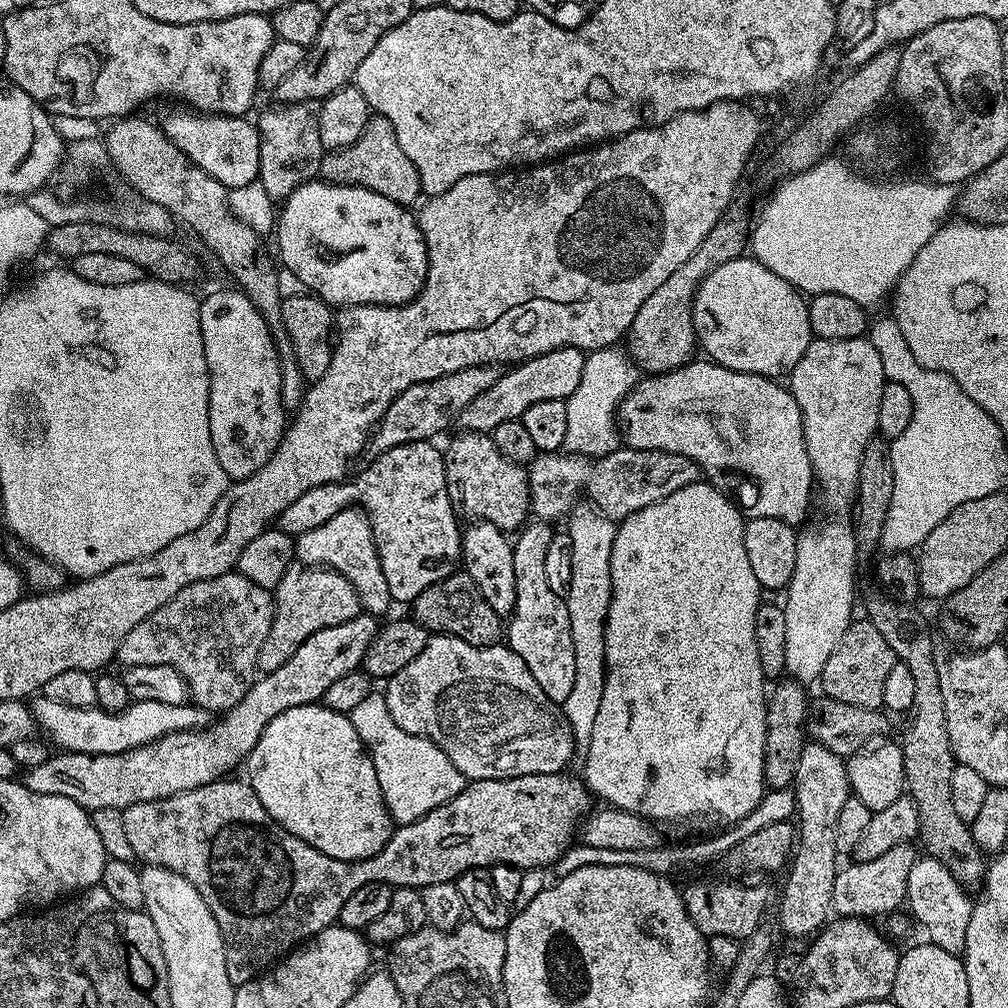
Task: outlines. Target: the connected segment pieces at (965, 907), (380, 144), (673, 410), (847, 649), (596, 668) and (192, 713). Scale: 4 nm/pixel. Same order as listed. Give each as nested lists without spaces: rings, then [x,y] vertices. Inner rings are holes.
[[[927,854],[921,855],[910,866],[906,908],[911,919],[924,924],[924,932],[931,943],[942,946],[942,950],[963,953],[966,946],[966,930],[970,926],[970,914],[974,903],[973,897],[956,881],[954,874]],[[912,911],[912,912],[911,912]],[[916,919],[916,920],[915,920]]]
[[[375,114],[369,115],[358,142],[345,148],[325,151],[320,163],[319,179],[325,184],[369,188],[382,194],[382,198],[390,198],[390,202],[405,206],[415,205],[422,196],[420,175],[418,170],[414,170],[414,162],[406,158],[402,146],[398,146],[398,138],[394,138],[394,126],[390,126],[386,118]]]
[[[693,358],[682,365],[681,368],[645,375],[643,378],[637,379],[632,390],[626,394],[626,398],[620,403],[618,427],[622,433],[623,443],[627,447],[637,448],[638,450],[662,450],[663,452],[673,452],[690,458],[700,467],[703,479],[720,489],[721,492],[731,496],[736,507],[744,513],[745,517],[778,518],[782,522],[793,526],[803,525],[805,523],[803,520],[808,516],[808,507],[812,504],[814,477],[810,466],[810,454],[806,454],[806,438],[802,430],[802,410],[798,410],[798,402],[792,396],[791,391],[785,385],[783,388],[780,384],[783,383],[766,376],[724,368],[721,364],[707,358]]]
[[[866,618],[853,619],[852,625],[842,634],[842,642],[830,654],[818,684],[824,687],[823,695],[830,700],[846,702],[850,706],[879,709],[886,694],[886,677],[897,663],[894,650]]]
[[[591,502],[573,504],[566,523],[572,559],[566,599],[570,610],[570,635],[574,637],[574,687],[570,689],[562,711],[572,731],[573,741],[577,745],[586,746],[594,734],[594,721],[598,715],[598,705],[602,703],[602,690],[606,682],[604,623],[612,597],[610,550],[614,550],[618,524]]]
[[[36,694],[31,697],[30,707],[37,729],[41,733],[45,732],[43,735],[53,745],[56,743],[57,749],[82,754],[122,754],[138,746],[153,744],[166,734],[189,732],[192,728],[207,728],[210,723],[209,712],[191,702],[170,706],[170,702],[133,700],[120,712],[107,712],[95,706],[83,708],[70,706],[66,702],[54,702],[54,698]]]

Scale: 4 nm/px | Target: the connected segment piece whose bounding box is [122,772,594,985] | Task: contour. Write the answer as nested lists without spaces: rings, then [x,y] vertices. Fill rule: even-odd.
[[[564,772],[522,774],[518,778],[510,778],[509,780],[473,780],[465,783],[462,791],[454,798],[450,798],[450,802],[430,810],[430,814],[426,814],[414,822],[399,825],[386,842],[386,846],[382,846],[382,850],[378,850],[378,854],[361,860],[330,858],[330,854],[322,854],[322,850],[314,850],[314,846],[310,846],[306,842],[302,842],[302,838],[290,834],[281,824],[274,822],[270,818],[270,814],[266,814],[266,806],[262,806],[262,802],[258,802],[258,794],[254,794],[252,787],[243,779],[221,778],[210,782],[206,786],[186,790],[182,794],[174,794],[161,800],[138,802],[134,806],[123,809],[122,827],[126,829],[126,839],[130,841],[130,847],[134,849],[137,861],[143,862],[145,865],[153,864],[154,866],[162,866],[166,870],[174,870],[174,874],[182,874],[182,878],[186,878],[186,882],[190,882],[190,886],[194,886],[194,890],[198,890],[198,894],[202,894],[202,898],[206,898],[206,906],[210,906],[210,914],[214,914],[214,918],[218,922],[218,930],[222,930],[224,949],[226,950],[226,974],[230,974],[230,982],[237,985],[250,982],[255,976],[259,976],[261,972],[271,968],[285,954],[311,940],[322,930],[332,927],[339,921],[342,906],[348,901],[350,894],[354,894],[354,890],[358,890],[361,886],[366,886],[370,882],[391,884],[393,889],[422,889],[426,886],[434,886],[434,882],[454,882],[466,870],[490,869],[495,864],[509,864],[521,870],[544,868],[547,864],[548,867],[555,865],[562,853],[573,847],[578,836],[578,825],[594,808],[594,797],[589,792],[587,784],[584,783],[583,779],[576,777],[575,780],[574,777],[568,775]]]

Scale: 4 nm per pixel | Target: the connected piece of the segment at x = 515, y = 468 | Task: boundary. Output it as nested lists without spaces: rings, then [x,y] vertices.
[[[461,431],[443,449],[446,482],[460,491],[466,511],[477,521],[493,524],[505,534],[524,527],[530,516],[528,474],[521,465],[502,458],[491,435],[483,432]]]

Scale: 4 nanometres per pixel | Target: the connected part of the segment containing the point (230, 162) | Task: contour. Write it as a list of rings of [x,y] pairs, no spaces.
[[[172,106],[172,109],[158,120],[160,128],[210,178],[218,178],[224,187],[231,190],[238,186],[246,186],[258,179],[260,167],[258,154],[260,153],[260,129],[244,116],[214,116],[198,114],[195,108],[187,106]]]

